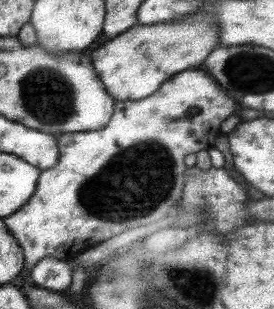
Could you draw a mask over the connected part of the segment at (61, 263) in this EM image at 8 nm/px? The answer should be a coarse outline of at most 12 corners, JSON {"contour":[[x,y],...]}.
{"contour":[[48,255],[27,278],[40,288],[69,290],[69,260]]}

